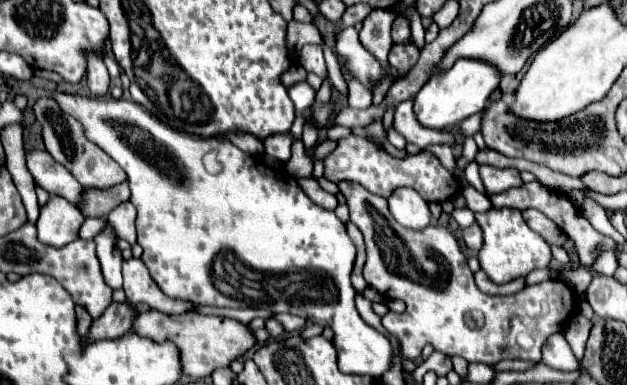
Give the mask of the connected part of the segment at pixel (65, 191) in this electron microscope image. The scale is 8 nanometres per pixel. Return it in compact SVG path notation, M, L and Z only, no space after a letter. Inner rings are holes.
M27 150L25 152L25 160L27 160L27 170L31 172L33 180L37 186L45 188L49 194L61 196L73 204L81 202L81 186L79 182L65 170L65 166L61 166L59 162L55 162L51 158L49 152L43 150Z

